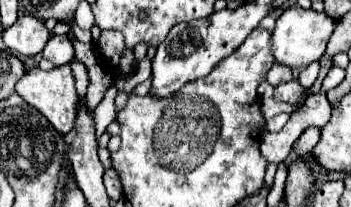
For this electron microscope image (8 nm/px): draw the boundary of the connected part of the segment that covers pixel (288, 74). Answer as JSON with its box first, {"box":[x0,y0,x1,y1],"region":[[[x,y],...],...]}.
{"box":[266,63,294,85],"region":[[[274,63],[272,65],[272,69],[268,71],[268,75],[266,75],[266,81],[270,83],[270,85],[280,85],[280,83],[286,83],[286,81],[290,81],[290,79],[294,79],[294,73],[292,73],[292,69],[290,67],[284,67],[284,65],[280,65],[280,63]]]}

